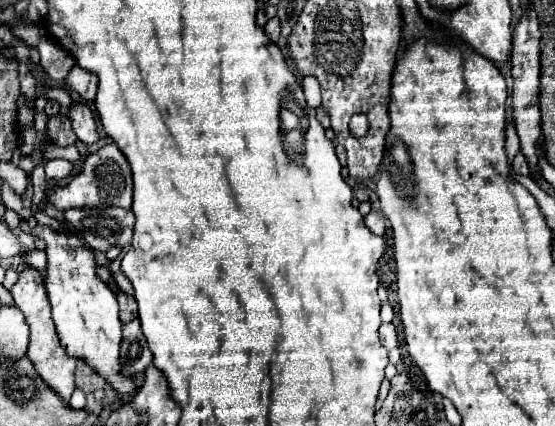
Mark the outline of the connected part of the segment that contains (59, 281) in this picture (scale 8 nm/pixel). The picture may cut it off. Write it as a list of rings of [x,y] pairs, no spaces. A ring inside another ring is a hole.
[[[34,226],[30,234],[46,244],[46,294],[52,306],[52,318],[58,328],[62,346],[74,358],[84,358],[100,376],[104,376],[126,404],[134,396],[130,378],[118,376],[118,348],[122,340],[122,322],[118,318],[118,302],[114,290],[96,274],[94,252],[84,246],[82,238],[70,230],[54,230],[50,226]]]

